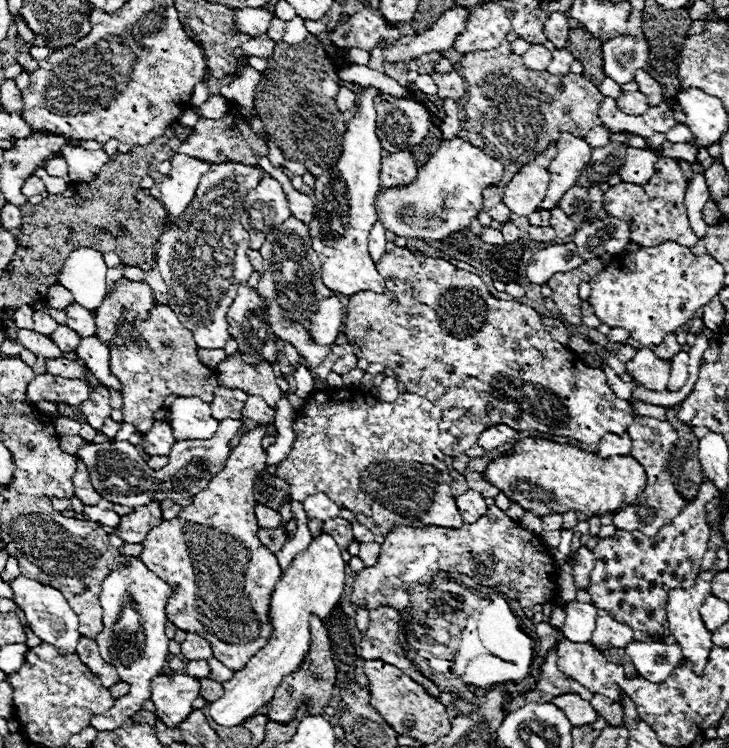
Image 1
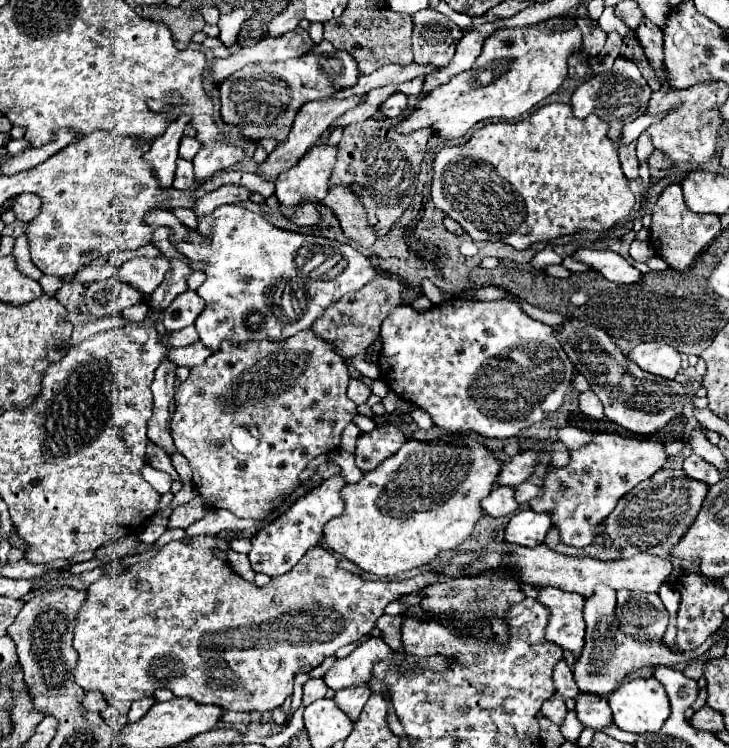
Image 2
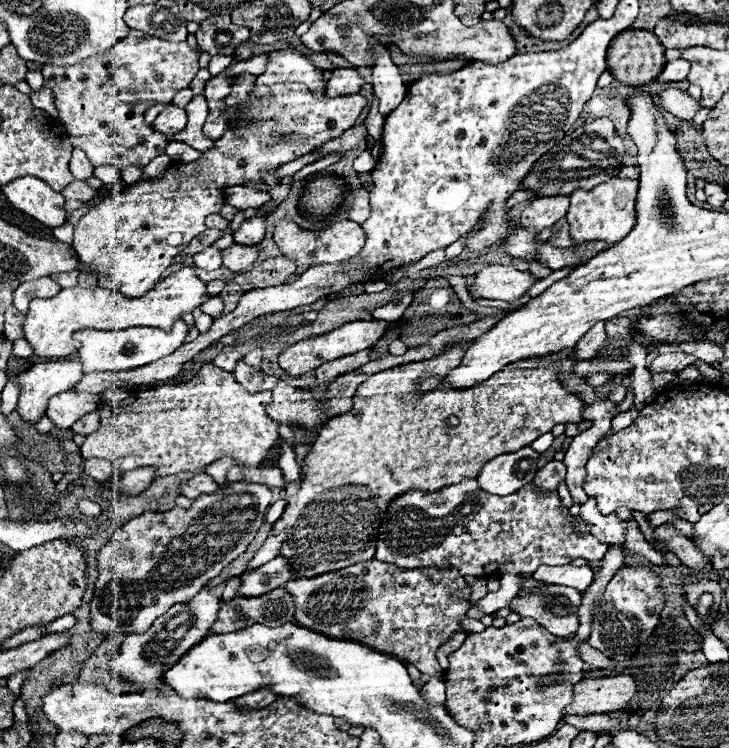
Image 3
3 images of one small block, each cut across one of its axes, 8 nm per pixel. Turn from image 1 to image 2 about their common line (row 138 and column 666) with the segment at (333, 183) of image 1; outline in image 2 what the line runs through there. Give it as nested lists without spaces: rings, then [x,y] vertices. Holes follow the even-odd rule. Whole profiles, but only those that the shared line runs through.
[[[642,342],[628,354],[628,358],[642,370],[668,380],[676,378],[680,370],[680,354],[666,342]]]

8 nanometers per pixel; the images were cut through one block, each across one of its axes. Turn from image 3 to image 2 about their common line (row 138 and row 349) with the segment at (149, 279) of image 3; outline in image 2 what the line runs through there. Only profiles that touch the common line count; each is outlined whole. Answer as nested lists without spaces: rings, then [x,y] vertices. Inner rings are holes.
[[[304,330],[298,332],[296,336],[290,336],[288,340],[282,342],[244,342],[244,344],[232,344],[232,340],[224,340],[224,344],[220,344],[222,348],[218,352],[214,352],[210,358],[206,358],[204,364],[194,366],[190,370],[190,376],[178,384],[176,388],[176,412],[172,418],[172,438],[174,444],[178,448],[180,454],[186,456],[192,476],[194,476],[194,486],[198,488],[198,494],[204,498],[208,508],[224,508],[230,510],[234,516],[238,518],[254,518],[254,520],[264,520],[270,514],[270,502],[286,492],[290,492],[292,488],[296,488],[298,482],[298,474],[306,468],[306,464],[310,460],[314,460],[320,454],[326,454],[334,448],[340,446],[340,434],[346,428],[346,424],[352,422],[352,418],[358,414],[356,404],[352,400],[348,400],[346,396],[346,388],[348,388],[348,368],[344,364],[344,358],[340,358],[332,344],[320,340],[318,336],[314,336],[312,330]],[[252,388],[278,388],[278,392],[274,392],[274,396],[270,396],[266,392],[266,396],[254,396]]]

